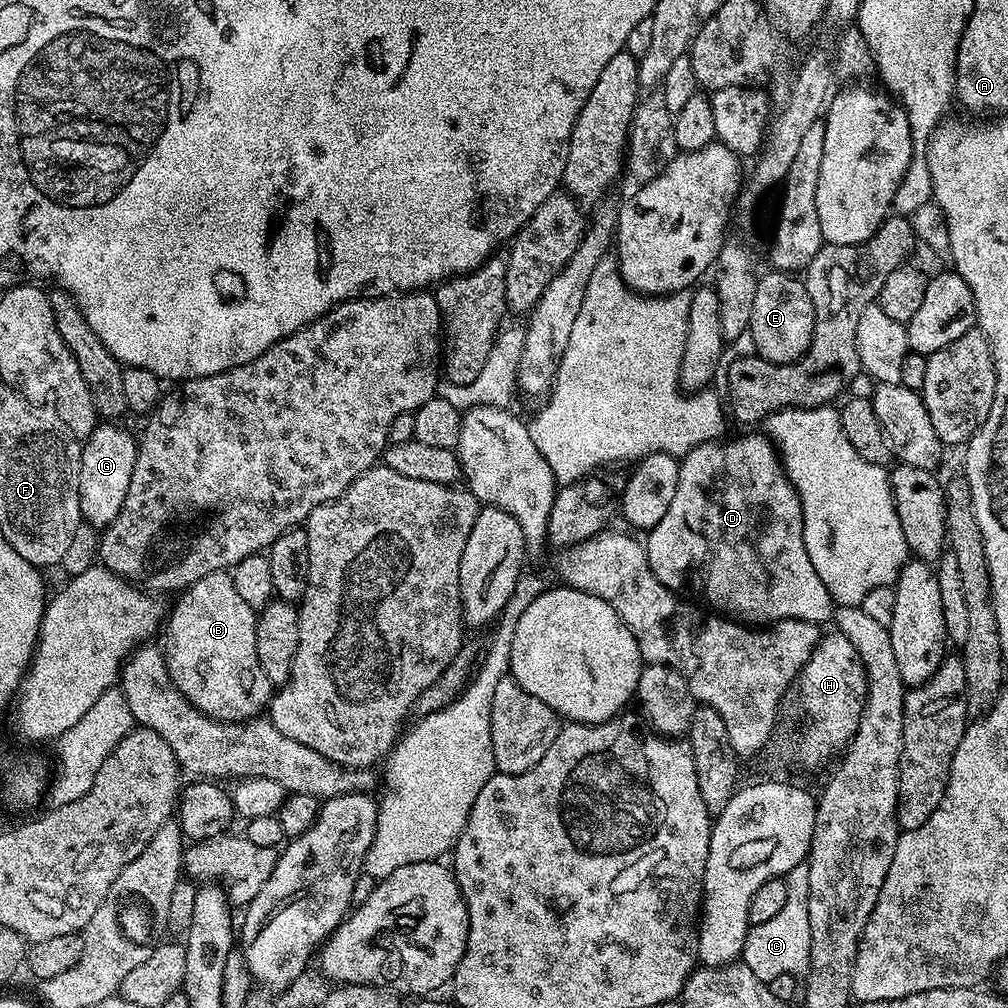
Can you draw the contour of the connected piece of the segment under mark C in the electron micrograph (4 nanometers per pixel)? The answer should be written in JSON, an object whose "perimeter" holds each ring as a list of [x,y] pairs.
{"perimeter":[[[807,867],[790,870],[784,880],[786,902],[768,922],[753,924],[743,944],[741,961],[748,965],[759,981],[768,983],[781,974],[803,977],[810,966],[810,910],[808,909],[808,887],[810,874]]]}

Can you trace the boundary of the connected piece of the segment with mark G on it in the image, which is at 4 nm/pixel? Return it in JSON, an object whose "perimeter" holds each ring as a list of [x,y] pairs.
{"perimeter":[[[116,422],[97,423],[80,450],[80,514],[83,523],[93,524],[96,530],[107,528],[110,522],[114,522],[114,518],[118,518],[118,510],[122,510],[122,502],[126,502],[126,490],[130,490],[130,474],[134,474],[138,440],[120,426]]]}

